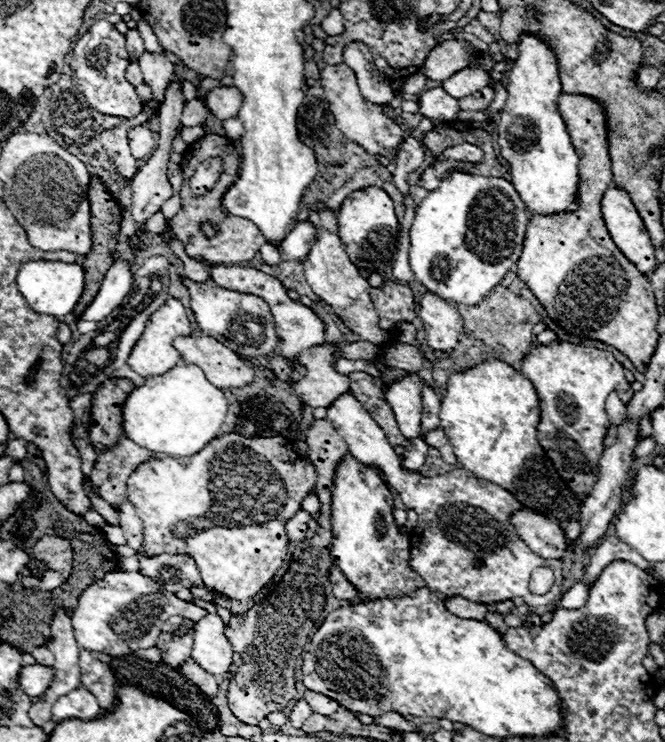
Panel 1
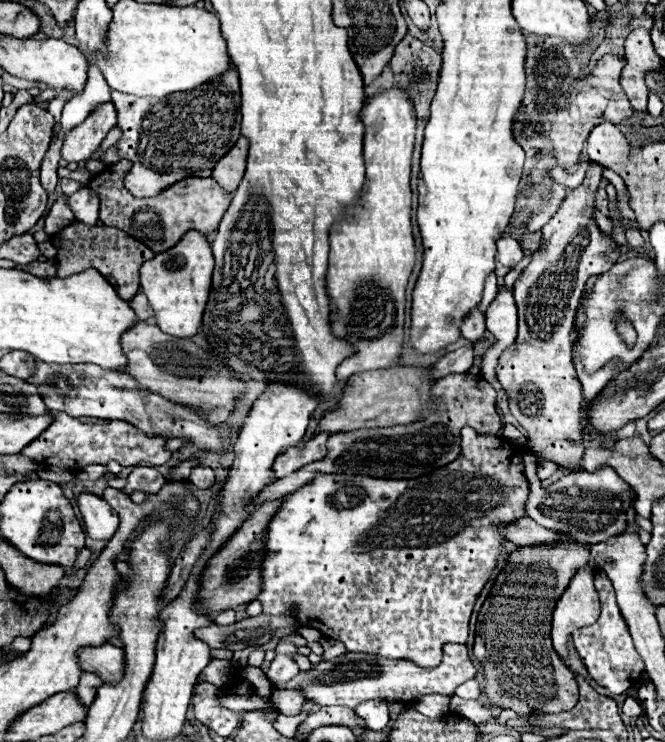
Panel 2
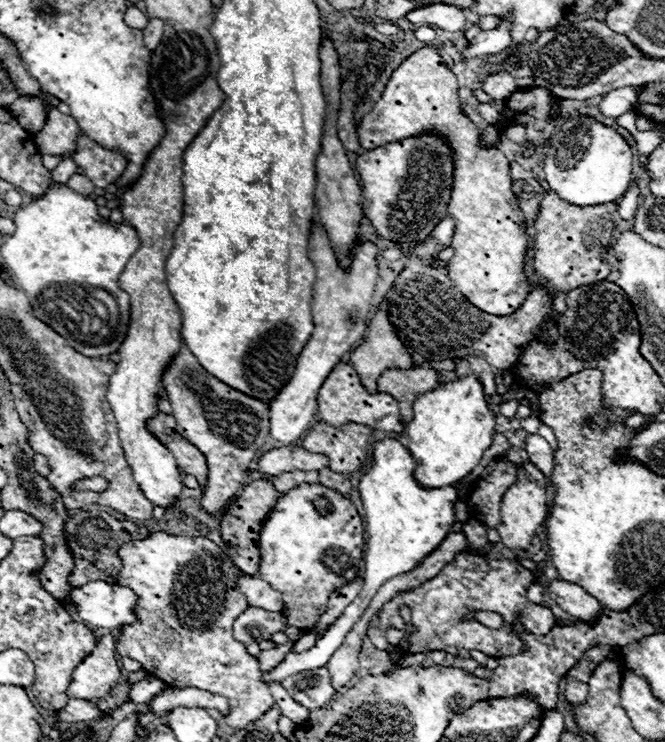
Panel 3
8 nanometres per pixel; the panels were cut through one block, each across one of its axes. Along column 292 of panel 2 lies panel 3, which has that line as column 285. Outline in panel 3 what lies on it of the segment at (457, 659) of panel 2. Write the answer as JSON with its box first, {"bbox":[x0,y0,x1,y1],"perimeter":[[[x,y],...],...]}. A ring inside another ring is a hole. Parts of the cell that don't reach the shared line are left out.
{"bbox":[282,668,334,710],"perimeter":[[[314,668],[308,672],[300,672],[296,676],[288,676],[282,686],[288,694],[308,710],[318,710],[330,702],[334,696],[334,688],[330,684],[330,676],[326,668]]]}

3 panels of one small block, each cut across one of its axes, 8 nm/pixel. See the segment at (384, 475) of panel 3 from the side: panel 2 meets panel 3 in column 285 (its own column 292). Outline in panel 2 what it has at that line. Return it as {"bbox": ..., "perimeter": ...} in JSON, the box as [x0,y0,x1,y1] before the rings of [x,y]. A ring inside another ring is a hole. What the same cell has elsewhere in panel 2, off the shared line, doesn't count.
{"bbox":[266,654,298,684],"perimeter":[[[276,654],[276,658],[272,660],[272,666],[266,672],[268,680],[274,684],[284,684],[284,682],[292,680],[296,674],[298,674],[298,666],[296,666],[294,658],[282,656],[282,654]]]}

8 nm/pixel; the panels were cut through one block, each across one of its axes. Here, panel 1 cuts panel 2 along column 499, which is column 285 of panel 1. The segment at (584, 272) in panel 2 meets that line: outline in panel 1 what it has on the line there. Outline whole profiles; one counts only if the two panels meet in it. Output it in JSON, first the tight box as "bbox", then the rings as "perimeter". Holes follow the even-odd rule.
{"bbox":[270,354,290,380],"perimeter":[[[274,354],[274,356],[272,356],[272,360],[270,360],[270,364],[272,364],[272,372],[274,372],[280,380],[288,380],[290,364],[288,364],[280,354]]]}

